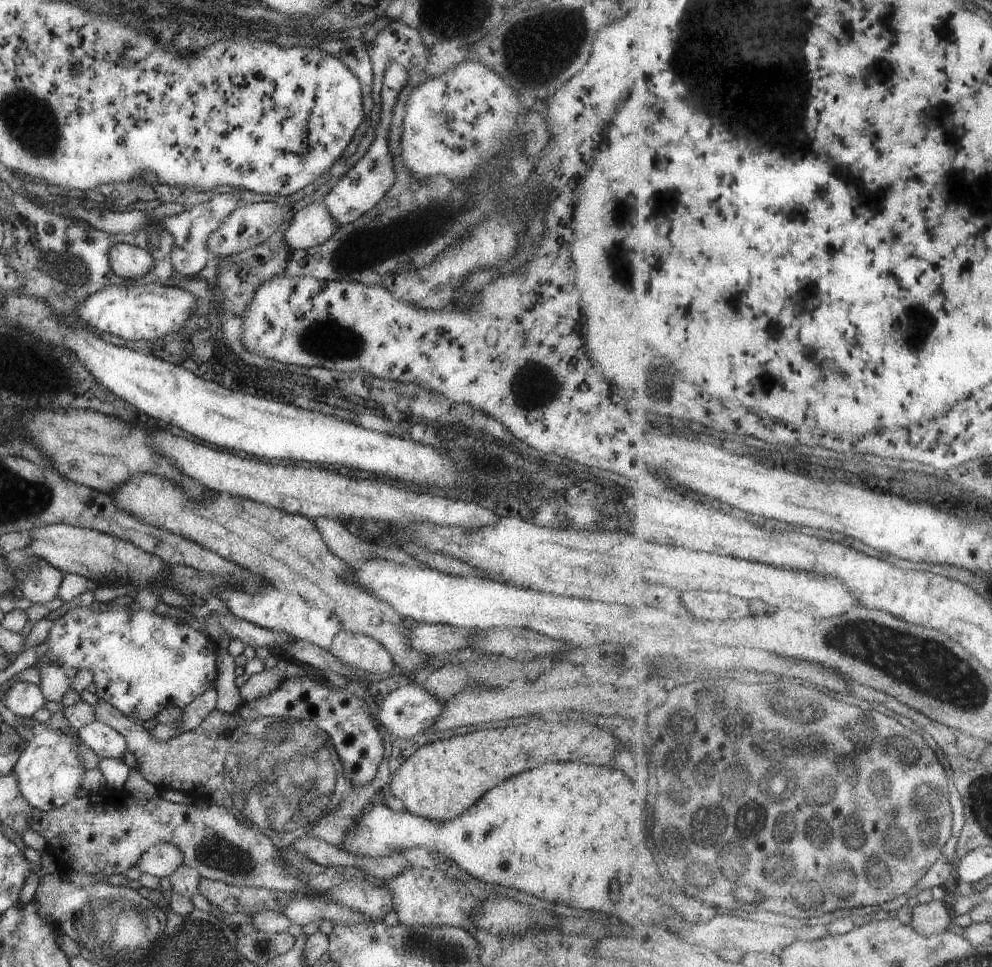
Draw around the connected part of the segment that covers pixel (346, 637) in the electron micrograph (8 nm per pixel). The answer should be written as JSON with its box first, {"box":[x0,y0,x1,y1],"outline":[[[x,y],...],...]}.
{"box":[327,631,395,673],"outline":[[[338,631],[327,650],[344,665],[360,668],[365,673],[389,672],[395,668],[390,652],[365,635]]]}

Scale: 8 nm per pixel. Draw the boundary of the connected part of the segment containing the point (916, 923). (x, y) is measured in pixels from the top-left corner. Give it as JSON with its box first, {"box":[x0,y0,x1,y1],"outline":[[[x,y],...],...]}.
{"box":[911,900,953,937],"outline":[[[931,900],[927,904],[915,904],[911,926],[923,936],[930,937],[947,931],[953,917],[943,900]]]}

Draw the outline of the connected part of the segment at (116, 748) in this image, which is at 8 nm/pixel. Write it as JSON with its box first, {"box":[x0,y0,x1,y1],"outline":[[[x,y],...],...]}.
{"box":[75,721,127,759],"outline":[[[99,721],[84,725],[75,734],[83,746],[91,748],[101,759],[119,759],[127,751],[123,736]]]}

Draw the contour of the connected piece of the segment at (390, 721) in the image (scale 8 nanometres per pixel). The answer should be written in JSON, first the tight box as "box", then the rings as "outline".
{"box":[375,682,443,739],"outline":[[[419,682],[409,683],[383,698],[375,718],[393,736],[408,739],[430,727],[443,705],[421,689]]]}

